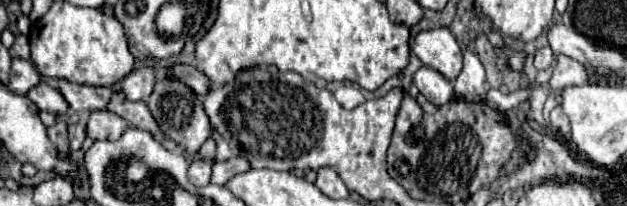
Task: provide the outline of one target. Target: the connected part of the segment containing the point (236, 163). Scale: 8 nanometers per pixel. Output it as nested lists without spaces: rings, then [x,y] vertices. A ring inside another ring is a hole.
[[[234,156],[226,162],[216,162],[214,168],[212,168],[212,184],[218,184],[218,186],[224,186],[232,176],[240,174],[240,172],[246,172],[250,170],[250,164],[246,158],[242,156]]]

